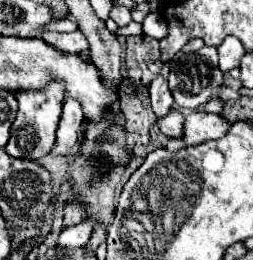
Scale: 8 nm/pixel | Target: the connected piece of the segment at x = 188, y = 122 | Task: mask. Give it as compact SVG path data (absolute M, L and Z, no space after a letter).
M191 112L185 118L185 134L183 140L187 146L195 146L207 140L215 140L227 134L231 122L223 114L209 114L209 112Z

